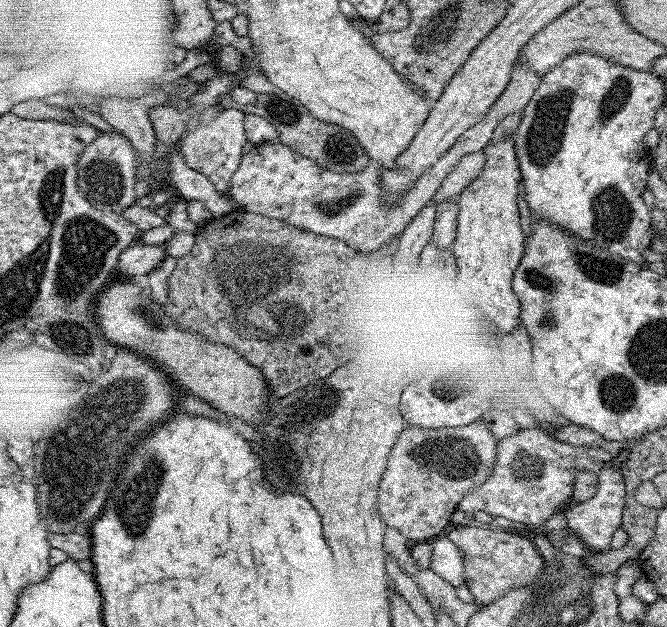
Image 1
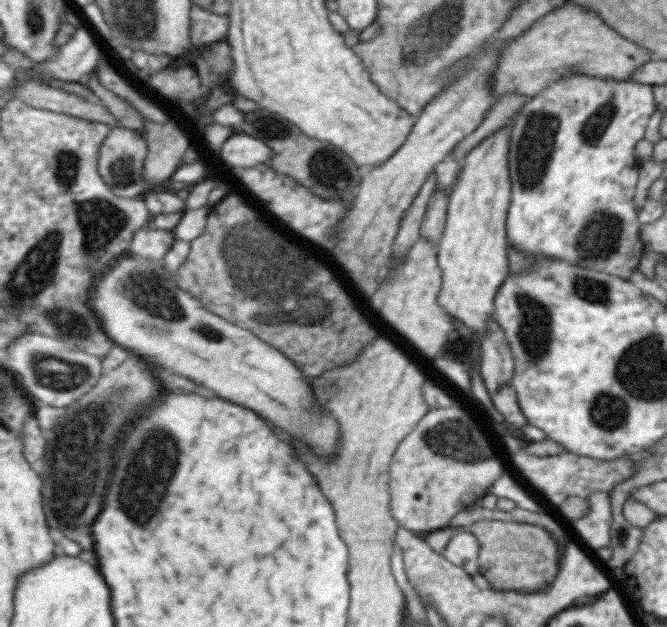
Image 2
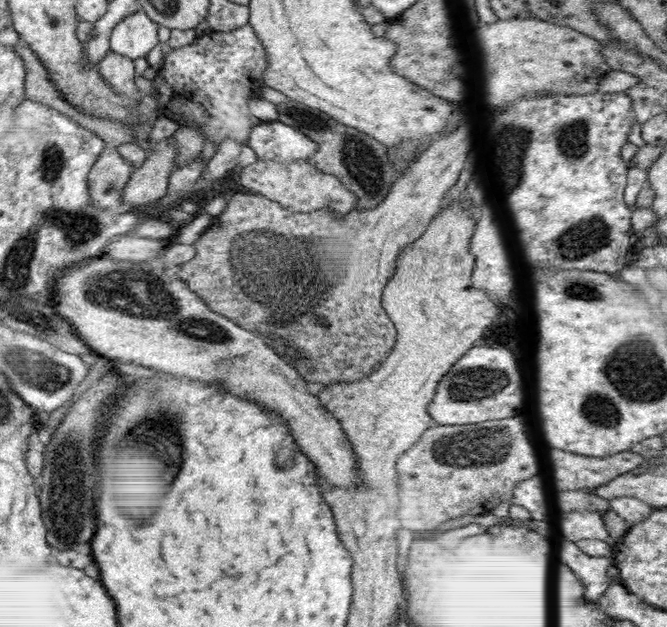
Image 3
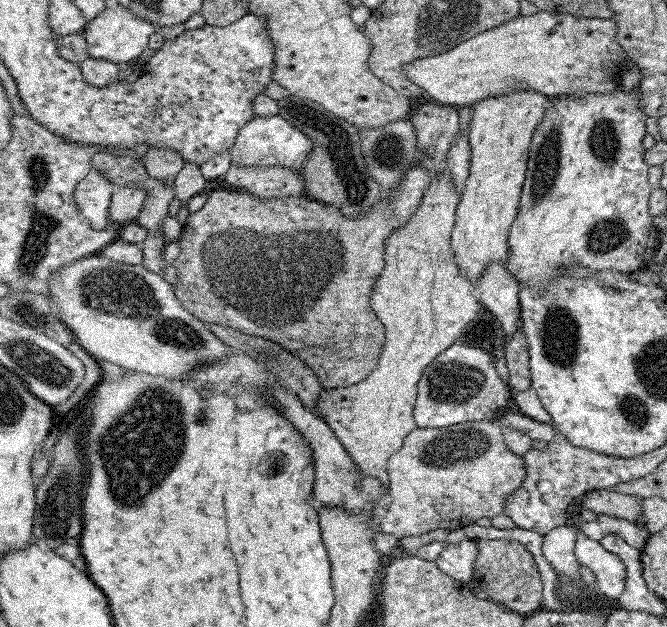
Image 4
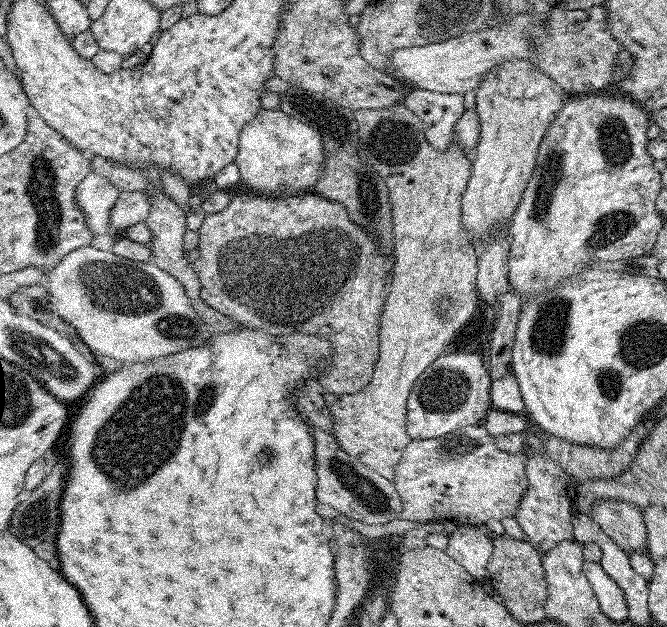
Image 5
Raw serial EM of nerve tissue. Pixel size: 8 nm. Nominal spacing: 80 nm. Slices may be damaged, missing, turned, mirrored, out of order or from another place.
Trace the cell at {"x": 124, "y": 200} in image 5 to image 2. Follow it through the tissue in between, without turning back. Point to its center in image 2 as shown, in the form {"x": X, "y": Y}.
{"x": 168, "y": 142}

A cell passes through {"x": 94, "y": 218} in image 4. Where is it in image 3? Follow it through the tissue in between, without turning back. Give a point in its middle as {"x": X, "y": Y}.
{"x": 109, "y": 177}

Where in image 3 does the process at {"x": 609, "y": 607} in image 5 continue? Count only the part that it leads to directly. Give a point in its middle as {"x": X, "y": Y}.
{"x": 590, "y": 568}

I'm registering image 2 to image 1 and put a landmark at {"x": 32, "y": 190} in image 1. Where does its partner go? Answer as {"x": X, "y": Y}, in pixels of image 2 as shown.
{"x": 48, "y": 175}

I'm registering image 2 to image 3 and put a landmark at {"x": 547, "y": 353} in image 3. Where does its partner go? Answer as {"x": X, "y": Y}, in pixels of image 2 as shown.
{"x": 566, "y": 358}

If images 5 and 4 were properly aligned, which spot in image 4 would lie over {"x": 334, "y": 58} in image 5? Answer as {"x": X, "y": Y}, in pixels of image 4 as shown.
{"x": 341, "y": 69}

